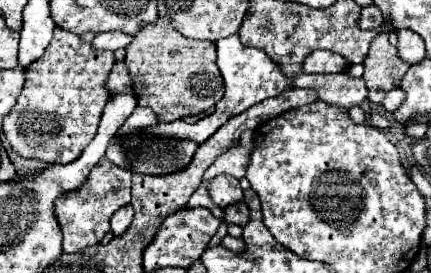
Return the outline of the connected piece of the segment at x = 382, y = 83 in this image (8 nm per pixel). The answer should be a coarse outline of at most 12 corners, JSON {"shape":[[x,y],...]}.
{"shape":[[388,34],[364,60],[368,98],[380,104],[408,72]]}

